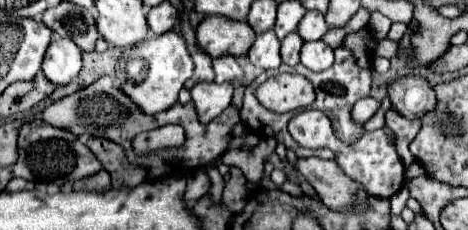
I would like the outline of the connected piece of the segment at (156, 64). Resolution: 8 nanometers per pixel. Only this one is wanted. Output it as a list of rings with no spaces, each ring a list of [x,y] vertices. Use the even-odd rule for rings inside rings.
[[[166,32],[158,38],[148,38],[122,50],[116,66],[116,76],[122,82],[122,90],[146,112],[158,114],[178,102],[178,92],[192,76],[194,62],[188,54],[186,40],[180,32]]]

